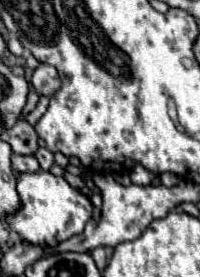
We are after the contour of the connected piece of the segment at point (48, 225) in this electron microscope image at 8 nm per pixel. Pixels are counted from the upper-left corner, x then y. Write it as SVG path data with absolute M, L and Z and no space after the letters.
M49 171L17 175L17 191L23 211L31 211L31 215L35 215L35 223L39 223L39 231L43 231L43 239L47 239L47 245L55 245L63 239L69 239L71 235L81 233L91 219L91 201L81 191L73 189L63 177L55 177Z

